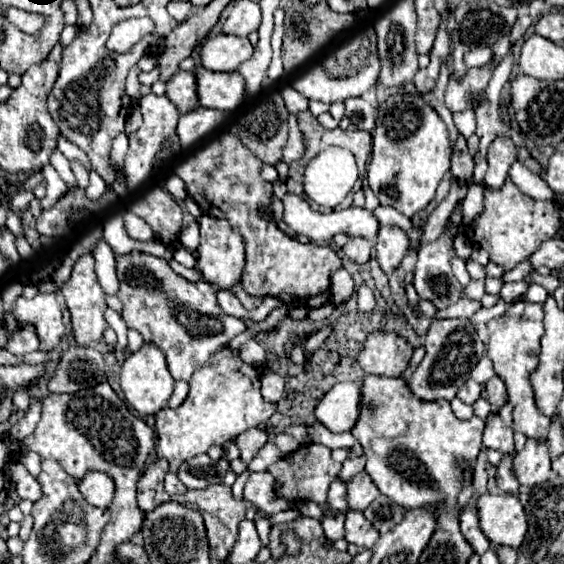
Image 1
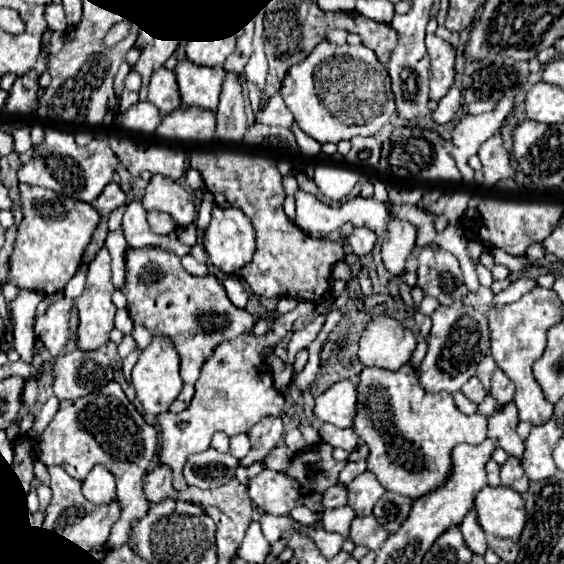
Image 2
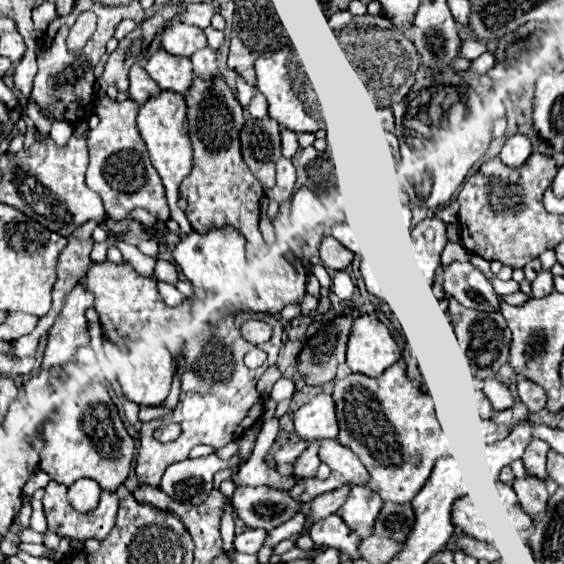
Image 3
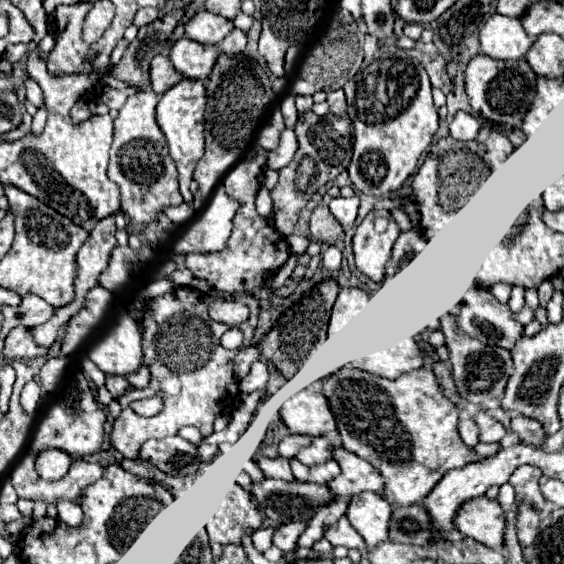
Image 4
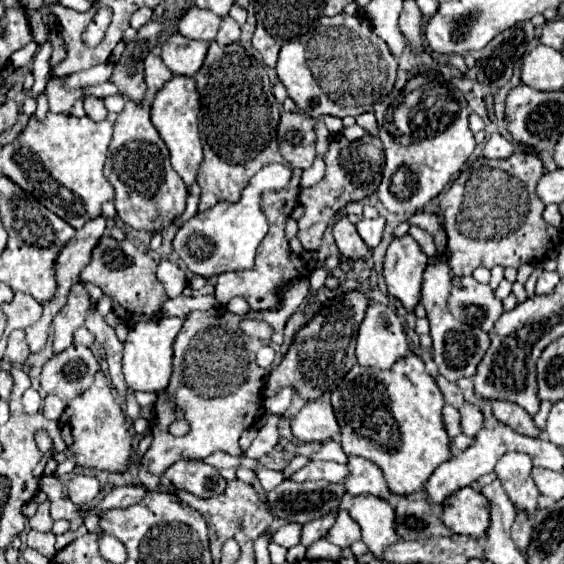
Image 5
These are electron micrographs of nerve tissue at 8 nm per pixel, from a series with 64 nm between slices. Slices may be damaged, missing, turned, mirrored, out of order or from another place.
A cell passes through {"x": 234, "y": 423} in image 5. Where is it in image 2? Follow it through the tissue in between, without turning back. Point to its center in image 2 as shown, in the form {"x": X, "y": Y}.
{"x": 234, "y": 391}

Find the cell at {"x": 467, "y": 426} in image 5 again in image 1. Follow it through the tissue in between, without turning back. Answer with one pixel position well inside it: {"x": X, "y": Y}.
{"x": 469, "y": 395}

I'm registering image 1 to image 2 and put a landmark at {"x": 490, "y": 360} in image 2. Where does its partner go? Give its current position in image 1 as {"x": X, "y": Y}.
{"x": 485, "y": 368}

